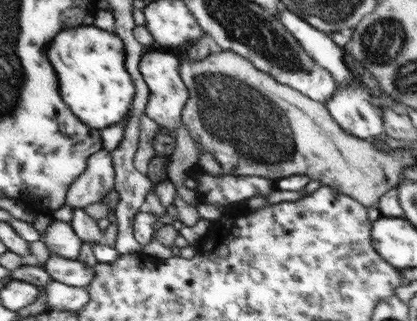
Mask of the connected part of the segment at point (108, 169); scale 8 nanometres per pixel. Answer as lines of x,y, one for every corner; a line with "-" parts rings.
110,151
94,153
88,168
75,181
66,196
66,204
74,209
85,209
91,203
101,202
107,192
113,193
115,172

